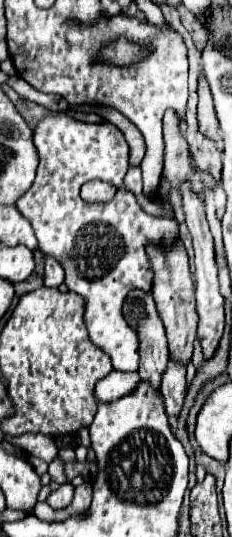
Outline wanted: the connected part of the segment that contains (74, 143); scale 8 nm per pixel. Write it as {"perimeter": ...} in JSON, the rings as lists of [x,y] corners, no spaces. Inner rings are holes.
{"perimeter":[[[48,116],[34,130],[34,144],[40,154],[40,166],[32,188],[18,200],[18,210],[32,224],[38,238],[38,246],[44,254],[56,258],[64,272],[64,284],[84,298],[84,322],[90,340],[112,358],[114,370],[136,372],[138,370],[138,338],[122,316],[122,302],[132,288],[152,288],[152,268],[144,252],[144,244],[162,242],[168,244],[178,236],[178,222],[168,218],[154,218],[146,214],[130,190],[122,186],[128,170],[130,148],[124,134],[112,124],[84,124],[68,120],[66,116]],[[88,180],[110,182],[118,188],[116,196],[106,204],[88,204],[80,198],[80,188]]]}

